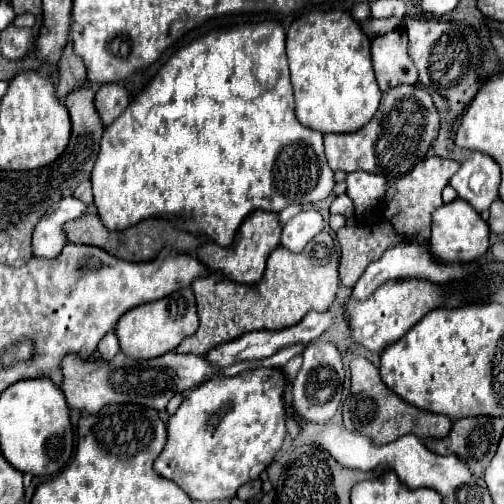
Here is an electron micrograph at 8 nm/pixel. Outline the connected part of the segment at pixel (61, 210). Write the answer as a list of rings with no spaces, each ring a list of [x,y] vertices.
[[[67,196],[57,204],[53,204],[33,230],[33,256],[55,258],[67,242],[63,224],[69,220],[81,218],[85,212],[87,212],[87,206],[73,196]]]

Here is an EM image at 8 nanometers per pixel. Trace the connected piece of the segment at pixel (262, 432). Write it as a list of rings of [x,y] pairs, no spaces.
[[[255,368],[233,378],[217,374],[199,384],[167,422],[167,444],[155,460],[157,474],[175,482],[191,500],[233,498],[239,486],[259,478],[285,440],[285,386],[281,368]]]

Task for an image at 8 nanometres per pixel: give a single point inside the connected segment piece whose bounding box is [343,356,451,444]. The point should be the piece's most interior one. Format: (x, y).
(371, 409)

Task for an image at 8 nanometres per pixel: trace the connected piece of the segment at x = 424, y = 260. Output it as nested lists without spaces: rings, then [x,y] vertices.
[[[397,244],[397,246],[389,248],[389,250],[385,250],[385,254],[383,254],[377,262],[369,264],[369,268],[365,270],[365,274],[363,274],[363,276],[357,280],[357,284],[353,286],[349,300],[351,300],[351,298],[357,300],[357,302],[367,300],[367,298],[373,296],[373,292],[375,292],[381,284],[385,284],[387,280],[425,278],[425,280],[431,280],[431,282],[435,282],[435,284],[445,284],[445,282],[459,280],[459,278],[463,278],[463,276],[467,276],[467,274],[473,274],[473,272],[475,272],[475,266],[473,266],[473,264],[459,264],[459,262],[457,262],[457,264],[441,264],[441,262],[437,262],[437,260],[431,256],[431,252],[429,252],[427,246]]]

